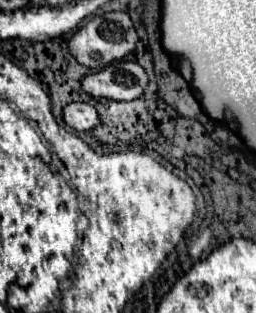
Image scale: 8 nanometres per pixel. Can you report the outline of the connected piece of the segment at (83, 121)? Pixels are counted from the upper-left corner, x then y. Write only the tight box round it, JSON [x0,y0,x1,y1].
[63,102,99,132]

